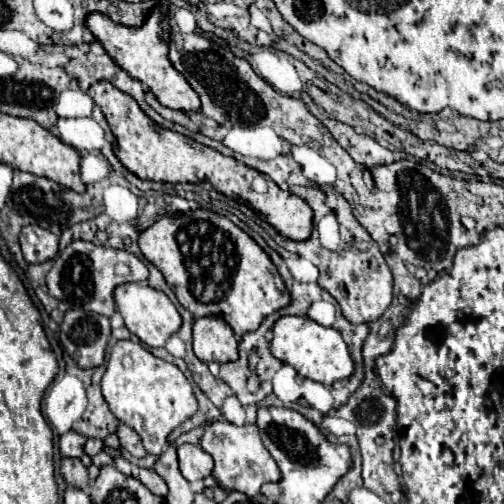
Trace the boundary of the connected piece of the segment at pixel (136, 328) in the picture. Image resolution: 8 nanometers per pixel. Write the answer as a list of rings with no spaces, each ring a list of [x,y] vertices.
[[[120,284],[114,290],[114,300],[116,300],[116,310],[122,314],[126,322],[126,328],[134,336],[138,336],[140,342],[144,342],[146,346],[164,346],[170,334],[174,334],[182,324],[176,306],[170,302],[170,298],[164,292],[156,288],[138,286],[138,284]]]

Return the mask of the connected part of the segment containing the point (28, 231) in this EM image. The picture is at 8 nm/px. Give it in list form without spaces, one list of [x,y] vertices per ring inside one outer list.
[[[36,224],[26,226],[20,234],[20,246],[26,262],[46,262],[58,254],[58,236]]]

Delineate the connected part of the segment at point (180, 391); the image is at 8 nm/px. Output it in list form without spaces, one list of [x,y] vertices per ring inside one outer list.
[[[120,340],[114,344],[102,376],[102,396],[110,412],[122,424],[136,430],[146,452],[156,456],[164,452],[168,434],[198,410],[194,390],[178,366],[156,358],[140,342],[132,340]]]

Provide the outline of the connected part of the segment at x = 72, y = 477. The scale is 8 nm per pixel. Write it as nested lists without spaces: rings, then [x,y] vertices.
[[[62,458],[60,474],[74,488],[86,488],[88,486],[88,470],[80,462],[80,458]]]

